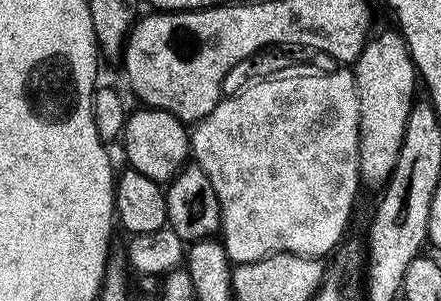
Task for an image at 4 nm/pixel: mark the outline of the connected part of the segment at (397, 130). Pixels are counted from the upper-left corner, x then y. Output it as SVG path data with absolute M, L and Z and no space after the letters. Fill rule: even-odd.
M395 29L373 33L354 63L360 117L360 181L377 188L391 178L406 132L406 120L417 97L416 65L408 54L408 45Z

